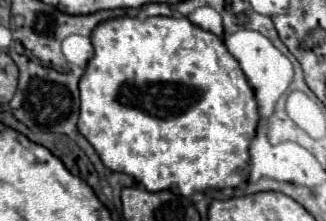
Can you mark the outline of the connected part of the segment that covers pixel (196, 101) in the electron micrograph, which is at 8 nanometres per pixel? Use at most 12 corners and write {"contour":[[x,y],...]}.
{"contour":[[188,17],[92,35],[78,131],[148,191],[248,181],[258,105]]}

